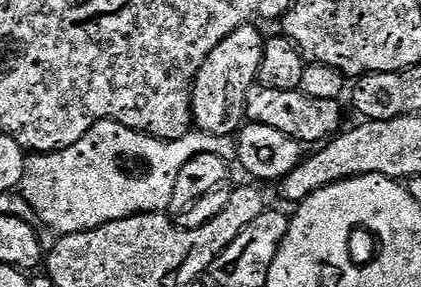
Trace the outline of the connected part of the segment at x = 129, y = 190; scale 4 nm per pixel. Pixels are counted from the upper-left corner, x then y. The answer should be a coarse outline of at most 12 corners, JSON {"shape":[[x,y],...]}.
{"shape":[[97,122],[71,148],[26,157],[19,193],[57,236],[168,211],[196,154]]}

